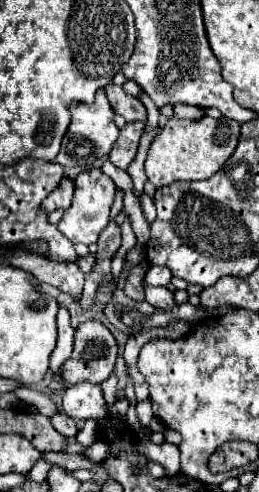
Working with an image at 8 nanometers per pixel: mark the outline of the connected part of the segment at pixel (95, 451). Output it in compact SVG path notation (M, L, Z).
M97 440L97 442L93 442L93 444L83 452L83 456L85 456L87 460L91 460L91 462L99 463L107 456L107 452L109 452L107 444L105 444L103 440Z

